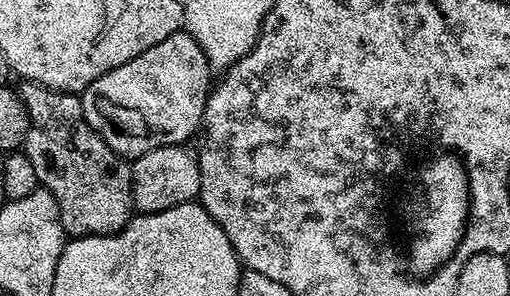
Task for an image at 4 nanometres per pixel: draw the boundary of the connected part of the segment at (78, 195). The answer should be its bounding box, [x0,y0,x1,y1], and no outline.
[18,82,133,237]

